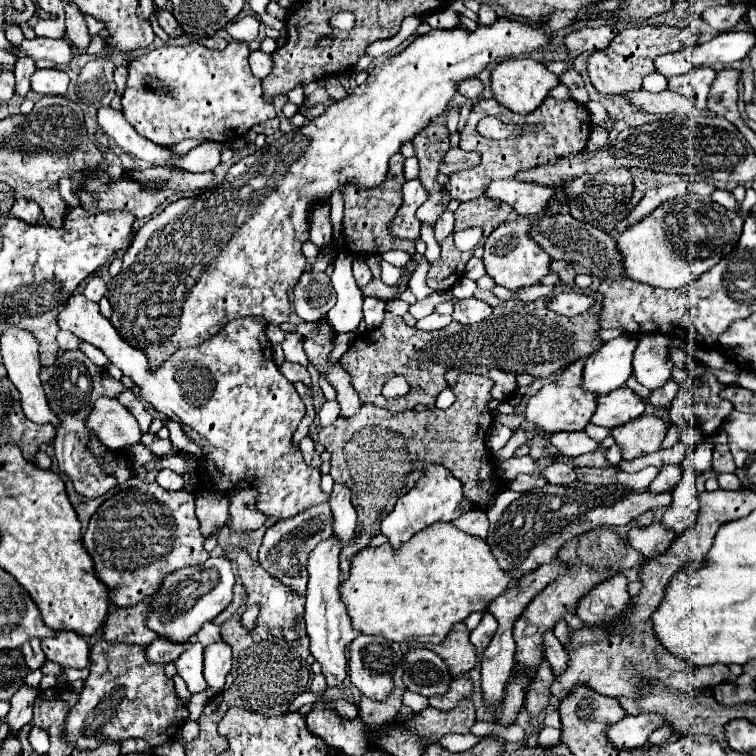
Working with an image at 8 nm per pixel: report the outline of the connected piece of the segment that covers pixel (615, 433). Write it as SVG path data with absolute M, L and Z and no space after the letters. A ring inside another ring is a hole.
M639 416L627 424L621 424L611 430L611 436L615 438L615 444L621 448L621 454L625 460L635 460L639 456L651 454L659 450L665 434L667 434L667 422L657 416Z

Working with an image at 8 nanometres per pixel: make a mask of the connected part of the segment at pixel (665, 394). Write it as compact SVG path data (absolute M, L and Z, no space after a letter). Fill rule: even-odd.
M669 380L663 388L651 390L651 396L647 400L655 408L669 408L671 402L673 402L673 398L675 398L675 394L677 394L677 382L675 380Z

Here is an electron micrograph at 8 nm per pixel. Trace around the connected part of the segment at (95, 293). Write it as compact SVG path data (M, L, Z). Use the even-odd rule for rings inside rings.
M101 276L91 278L91 280L87 282L85 290L83 290L85 298L87 298L87 300L91 300L91 302L99 302L99 300L105 296L105 292L107 292L107 286L105 286L105 282L103 282L103 278L101 278Z

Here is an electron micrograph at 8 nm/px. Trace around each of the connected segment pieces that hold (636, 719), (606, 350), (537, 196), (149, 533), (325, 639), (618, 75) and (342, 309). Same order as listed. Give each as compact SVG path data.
M659 714L625 716L623 720L619 720L615 726L607 730L607 736L617 748L635 748L635 746L643 746L647 742L647 736L665 724L667 718Z
M621 334L593 352L585 360L583 388L597 396L621 388L633 372L631 360L639 342L637 338L637 334Z
M493 180L485 194L489 198L507 202L521 216L535 216L547 210L553 190L539 184L523 184L517 180Z
M141 482L133 488L121 490L103 502L97 512L89 520L89 528L83 536L83 546L93 560L93 570L97 578L107 584L109 600L115 606L135 606L137 602L145 602L155 588L159 588L159 580L167 576L167 572L175 572L185 566L203 564L209 558L209 552L203 548L203 536L199 532L199 520L195 516L195 498L187 490L165 490L157 482Z
M331 536L329 540L319 542L309 560L307 560L307 570L309 570L309 584L307 584L307 606L305 606L305 626L307 626L307 636L311 640L311 654L315 660L323 666L323 674L327 678L327 684L341 684L343 678L347 676L347 660L345 660L345 648L351 644L351 640L359 634L351 628L349 614L345 604L339 598L339 584L341 584L341 572L339 572L339 550L341 542L337 536Z
M639 26L621 30L607 48L595 50L587 60L589 80L600 93L623 95L629 90L641 90L641 82L647 74L655 72L653 60L661 54L683 50L685 46L693 48L699 42L699 30L691 28L673 28L673 26Z
M343 248L333 262L331 284L337 292L337 304L329 310L327 320L333 324L335 332L357 334L359 332L359 322L363 320L363 316L361 316L363 296L361 296L359 286L355 284L353 272L351 272L353 258L355 256L351 254L351 250Z

